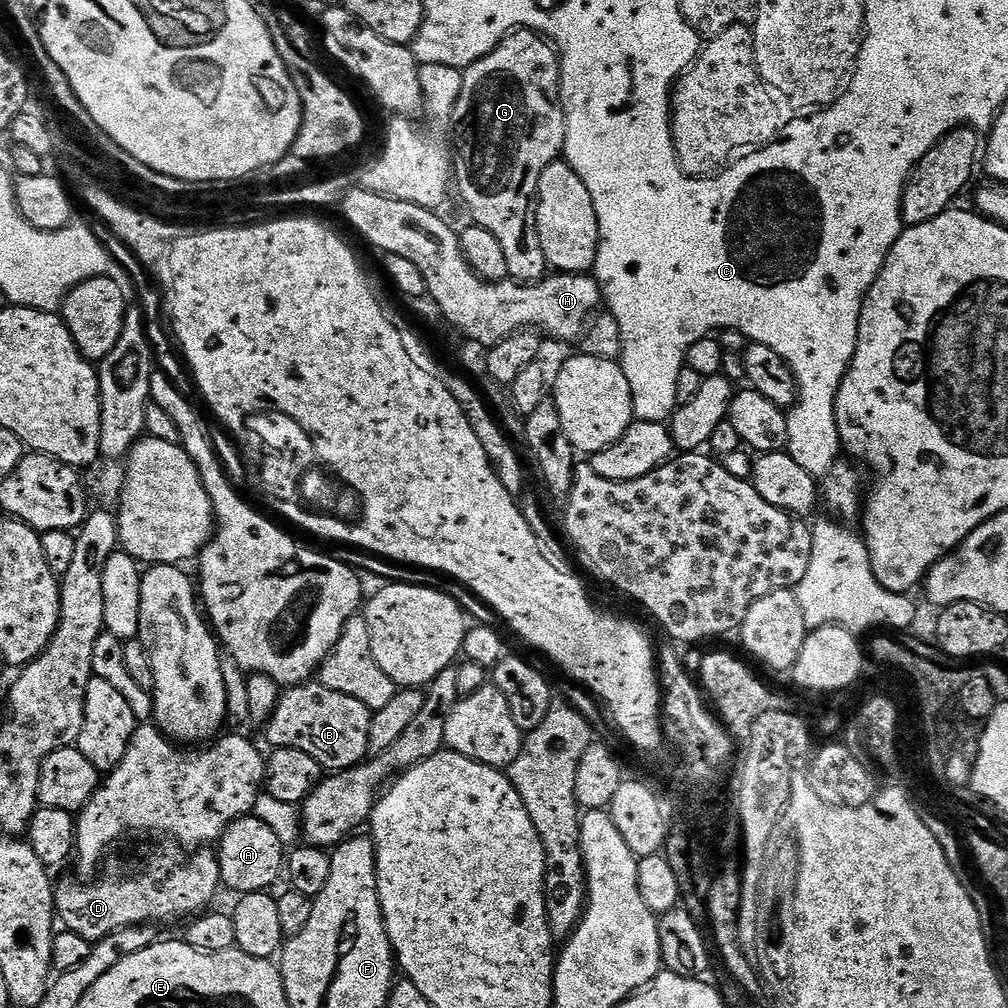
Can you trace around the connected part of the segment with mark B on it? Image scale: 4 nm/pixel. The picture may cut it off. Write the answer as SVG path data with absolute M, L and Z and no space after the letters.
M309 682L291 685L281 695L272 717L266 722L266 729L272 748L302 750L302 754L310 754L310 758L320 763L321 769L335 774L365 763L368 743L372 740L372 720L374 713L362 706L358 698L338 694L338 690L330 690L318 682Z

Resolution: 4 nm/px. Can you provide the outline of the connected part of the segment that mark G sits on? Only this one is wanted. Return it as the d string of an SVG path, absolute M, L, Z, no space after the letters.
M516 30L504 41L497 43L490 54L486 54L478 62L474 62L464 72L462 90L458 94L458 102L454 106L452 116L456 120L456 152L454 148L454 188L460 191L460 196L464 199L464 204L468 207L468 212L472 215L471 223L478 228L490 230L494 238L498 238L498 243L506 254L506 270L509 277L519 280L521 284L534 284L538 280L544 279L549 271L546 262L546 254L542 254L542 242L538 238L536 229L536 214L534 211L534 201L536 198L536 187L542 178L542 170L546 166L557 163L564 155L564 143L566 142L566 118L564 117L564 105L560 103L560 57L553 45L539 32L527 30Z

